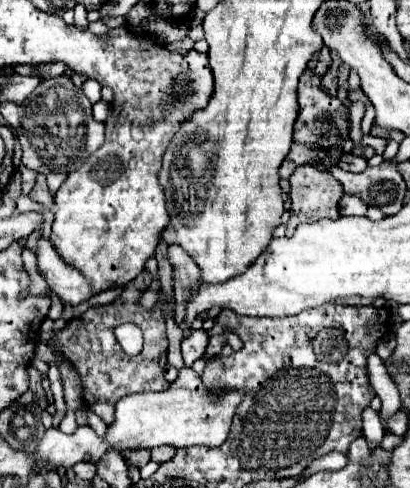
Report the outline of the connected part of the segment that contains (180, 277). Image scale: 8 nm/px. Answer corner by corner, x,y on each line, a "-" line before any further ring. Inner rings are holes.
168,247
168,257
174,267
174,295
176,295
176,323
182,323
186,317
186,303
190,301
190,289
196,281
200,281
200,269
190,259
190,255
178,247

